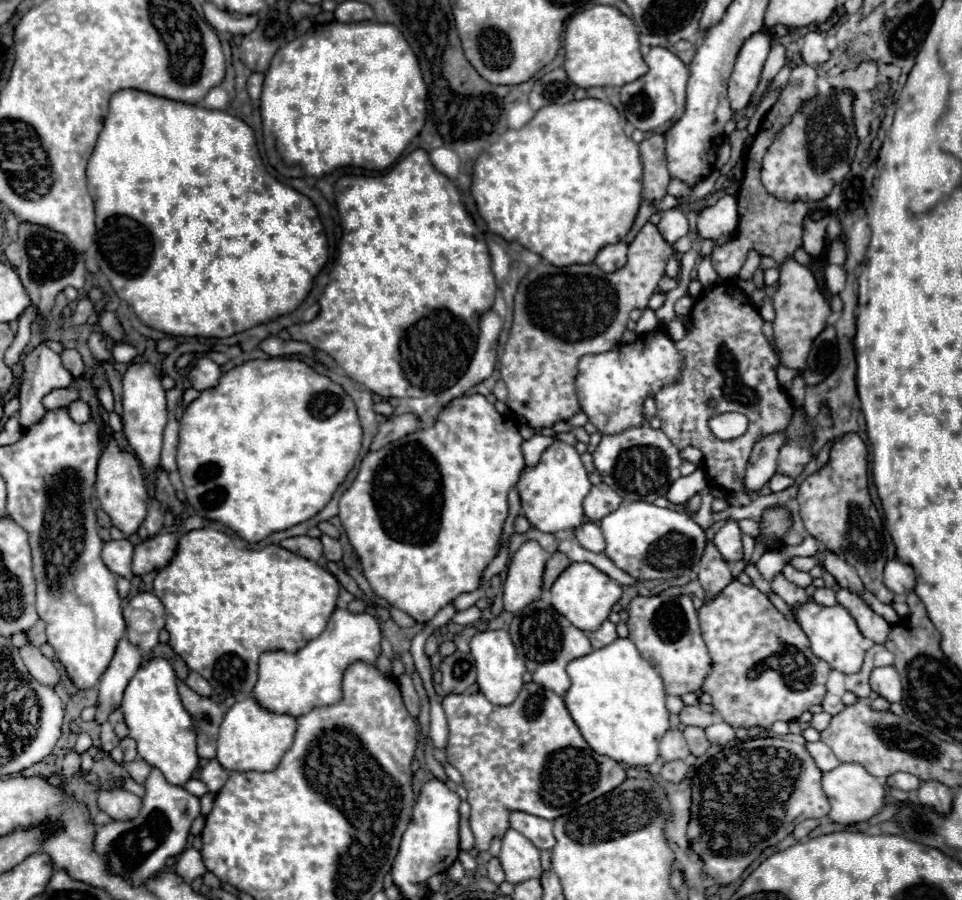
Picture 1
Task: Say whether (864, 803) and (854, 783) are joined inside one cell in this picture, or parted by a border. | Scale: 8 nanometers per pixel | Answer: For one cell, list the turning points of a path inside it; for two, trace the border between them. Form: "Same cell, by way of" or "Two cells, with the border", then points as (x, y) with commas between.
Same cell, by way of (864, 791)

